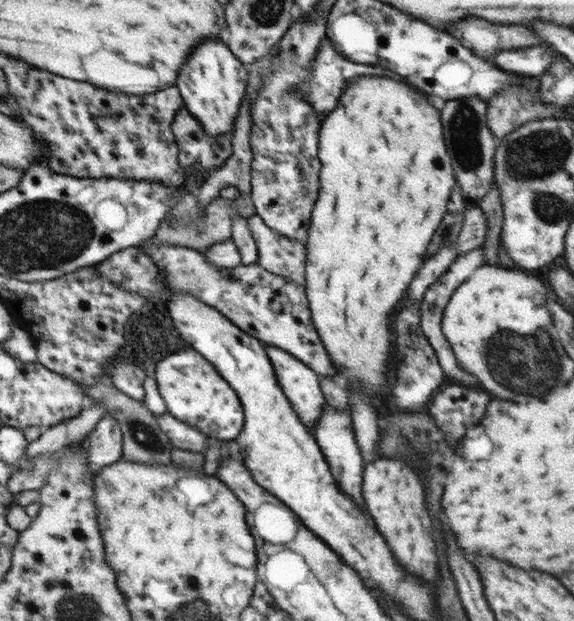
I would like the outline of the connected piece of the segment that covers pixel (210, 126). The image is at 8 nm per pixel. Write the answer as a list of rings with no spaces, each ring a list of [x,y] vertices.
[[[209,39],[193,53],[193,59],[189,59],[181,73],[178,86],[186,108],[200,119],[208,133],[213,137],[232,134],[243,105],[245,89],[248,89],[247,71],[241,60],[237,61],[235,53],[221,43],[221,39]]]

